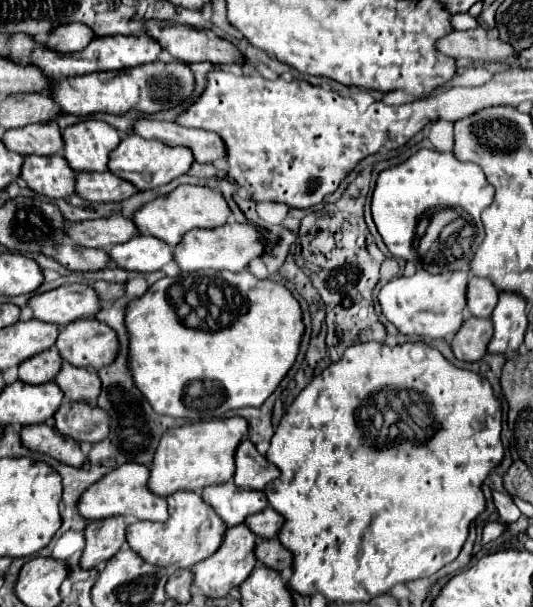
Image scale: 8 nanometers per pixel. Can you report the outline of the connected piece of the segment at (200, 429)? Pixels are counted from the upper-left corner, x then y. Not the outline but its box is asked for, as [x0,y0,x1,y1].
[148,416,248,498]

